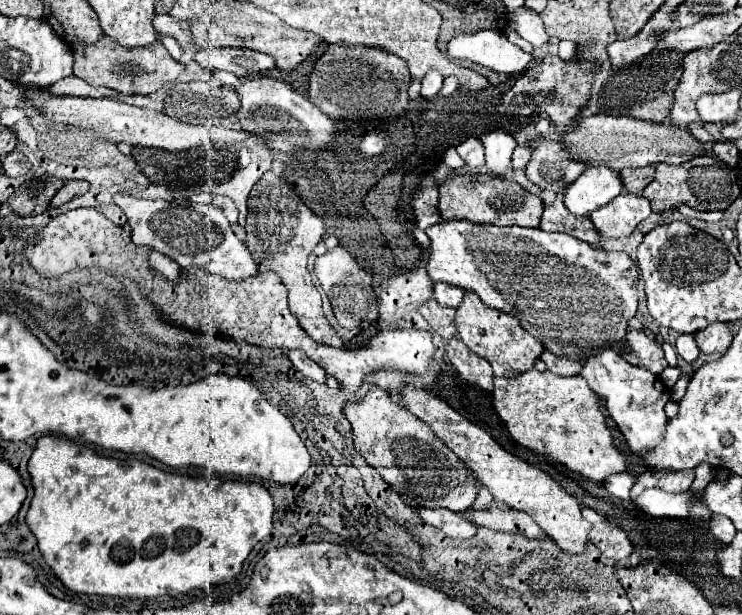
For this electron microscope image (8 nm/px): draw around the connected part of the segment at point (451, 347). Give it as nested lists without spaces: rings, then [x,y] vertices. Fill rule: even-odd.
[[[458,336],[446,342],[446,354],[448,354],[448,360],[454,364],[454,368],[458,370],[462,380],[486,392],[492,392],[492,378],[494,378],[492,366],[484,358],[474,354]]]

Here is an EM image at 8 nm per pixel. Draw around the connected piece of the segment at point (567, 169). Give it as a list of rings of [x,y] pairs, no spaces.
[[[536,134],[528,136],[526,146],[532,146],[532,142],[536,142],[536,146],[532,150],[530,162],[526,164],[526,176],[536,186],[558,192],[572,184],[586,170],[586,166],[576,162],[558,140]]]

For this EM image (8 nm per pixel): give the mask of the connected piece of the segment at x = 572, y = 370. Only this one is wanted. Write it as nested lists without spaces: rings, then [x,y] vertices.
[[[560,356],[560,376],[572,376],[580,372],[580,360]]]

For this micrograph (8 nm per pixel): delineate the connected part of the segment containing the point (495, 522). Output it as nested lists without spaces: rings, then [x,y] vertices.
[[[490,504],[486,510],[474,510],[470,516],[478,526],[484,526],[484,528],[492,528],[500,532],[514,532],[532,540],[546,538],[544,530],[530,516],[526,516],[526,512],[500,510],[496,504]]]

